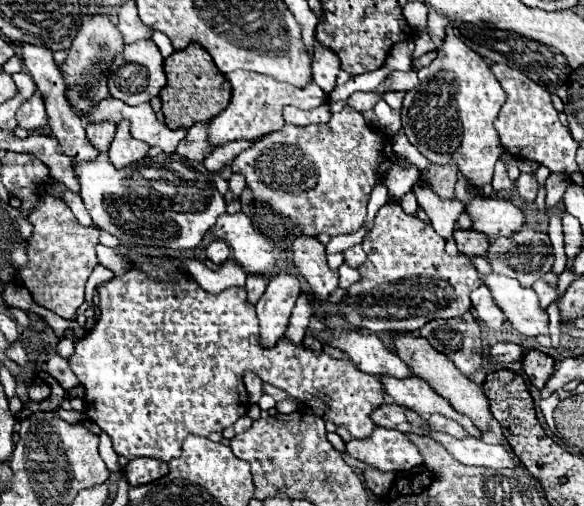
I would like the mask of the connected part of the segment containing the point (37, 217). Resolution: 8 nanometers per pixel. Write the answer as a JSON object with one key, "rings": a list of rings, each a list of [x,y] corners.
{"rings":[[[54,180],[46,182],[40,188],[40,204],[38,204],[38,208],[34,208],[28,214],[28,218],[34,226],[34,234],[32,234],[32,238],[28,238],[28,248],[26,248],[29,261],[26,266],[18,269],[17,276],[23,286],[28,288],[36,304],[40,304],[56,314],[62,314],[62,318],[70,318],[78,310],[78,306],[84,304],[86,280],[88,280],[90,272],[94,270],[94,266],[98,266],[96,252],[94,252],[94,246],[98,244],[98,228],[94,228],[94,226],[86,228],[76,220],[76,216],[70,212],[70,208],[60,198],[62,188],[64,188],[64,184],[54,182]]]}

